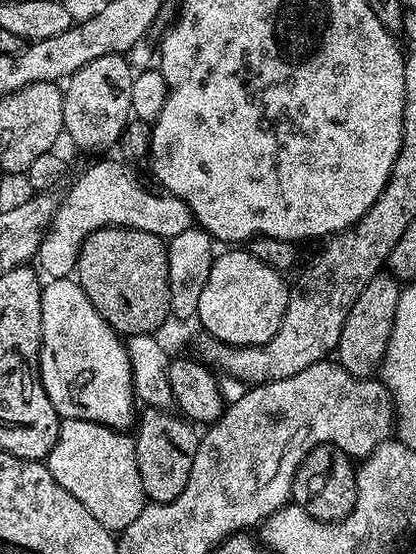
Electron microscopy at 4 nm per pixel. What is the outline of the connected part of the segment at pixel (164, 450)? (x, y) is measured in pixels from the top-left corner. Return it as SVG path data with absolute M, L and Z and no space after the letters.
M152 408L146 409L144 413L145 415L142 418L140 415L136 423L137 434L135 433L133 438L141 493L150 503L170 502L175 500L175 496L179 496L179 492L183 492L183 488L189 482L193 453L197 450L199 434L198 431L193 431L196 429L184 417L176 413Z

